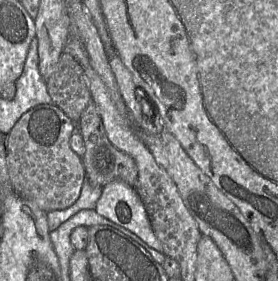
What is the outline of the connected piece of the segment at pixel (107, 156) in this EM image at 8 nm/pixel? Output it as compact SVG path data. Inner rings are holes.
M92 100L88 103L77 122L77 131L81 134L84 144L82 163L85 170L85 180L92 186L102 188L114 181L122 181L134 188L138 177L137 165L131 156L116 149L110 143L95 103Z

